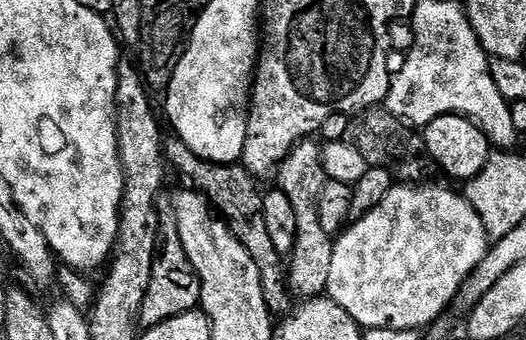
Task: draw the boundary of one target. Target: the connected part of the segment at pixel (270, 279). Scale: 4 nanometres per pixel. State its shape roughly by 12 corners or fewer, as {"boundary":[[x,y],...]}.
{"boundary":[[172,135],[164,151],[258,263],[273,315],[294,308],[264,193],[243,164],[204,161]]}

